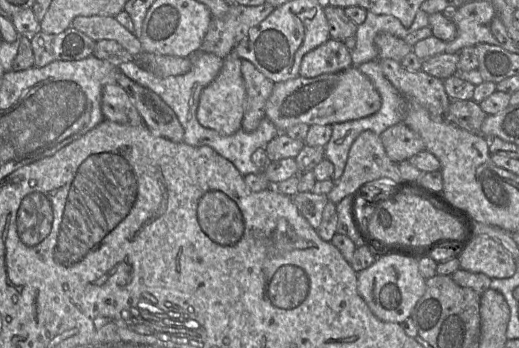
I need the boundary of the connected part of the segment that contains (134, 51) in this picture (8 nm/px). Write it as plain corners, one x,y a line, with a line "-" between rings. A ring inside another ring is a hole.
77,16
72,27
86,34
94,41
114,40
124,47
134,58
142,53
139,38
122,26
112,16

